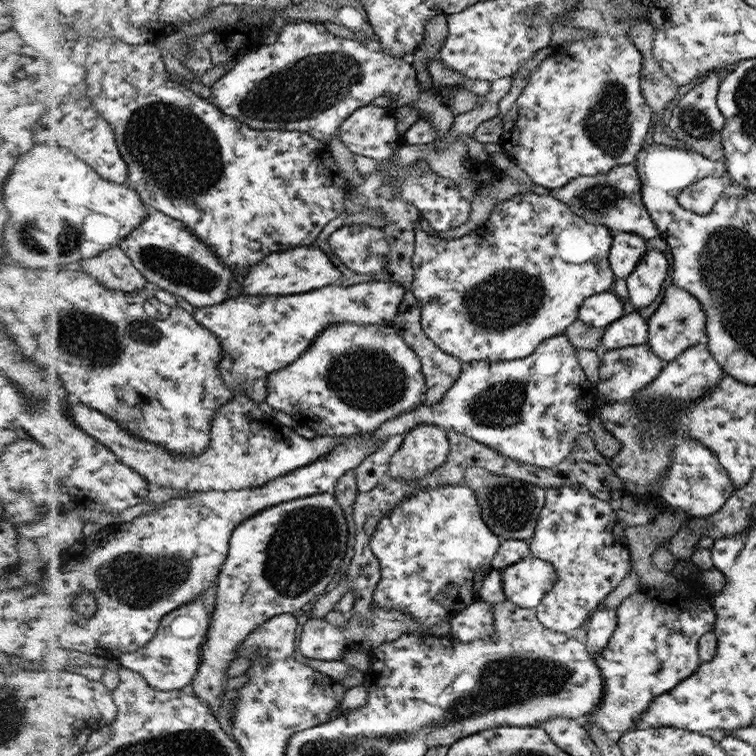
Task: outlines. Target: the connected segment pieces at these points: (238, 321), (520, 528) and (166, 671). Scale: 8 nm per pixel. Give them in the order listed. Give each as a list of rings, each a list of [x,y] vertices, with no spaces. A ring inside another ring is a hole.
[[[368,281],[350,286],[332,284],[288,296],[244,294],[223,304],[200,307],[195,317],[223,342],[221,375],[225,383],[235,394],[247,384],[249,395],[256,402],[264,402],[269,395],[271,374],[295,363],[327,326],[349,322],[390,327],[399,313],[403,293],[396,282]]]
[[[469,466],[462,484],[471,487],[479,501],[482,520],[501,540],[530,539],[537,525],[538,517],[545,503],[547,489],[528,481],[518,480],[506,475],[491,473],[482,467]]]
[[[197,598],[168,614],[162,621],[154,641],[144,649],[124,654],[120,661],[125,668],[144,675],[148,683],[157,690],[191,690],[196,676],[202,668],[202,650],[209,639],[213,615],[206,606],[206,598]]]

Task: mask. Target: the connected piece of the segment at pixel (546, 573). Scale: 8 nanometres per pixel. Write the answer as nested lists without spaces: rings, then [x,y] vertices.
[[[534,556],[503,568],[502,577],[507,599],[533,610],[556,582],[556,573],[551,562]]]

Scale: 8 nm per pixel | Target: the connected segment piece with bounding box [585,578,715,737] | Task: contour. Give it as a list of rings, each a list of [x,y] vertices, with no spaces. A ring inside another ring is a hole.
[[[696,579],[680,580],[686,590],[675,588],[642,588],[625,598],[618,606],[618,625],[611,640],[595,658],[604,676],[601,705],[585,716],[592,725],[609,736],[630,731],[642,713],[646,713],[656,697],[671,693],[680,682],[699,669],[699,638],[713,630],[715,610],[712,602],[703,600],[711,591]],[[695,591],[699,594],[697,599]]]

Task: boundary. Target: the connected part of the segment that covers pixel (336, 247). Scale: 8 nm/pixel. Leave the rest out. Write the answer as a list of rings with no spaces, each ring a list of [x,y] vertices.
[[[350,224],[336,230],[328,241],[336,258],[356,274],[380,274],[388,265],[391,250],[380,229]]]

